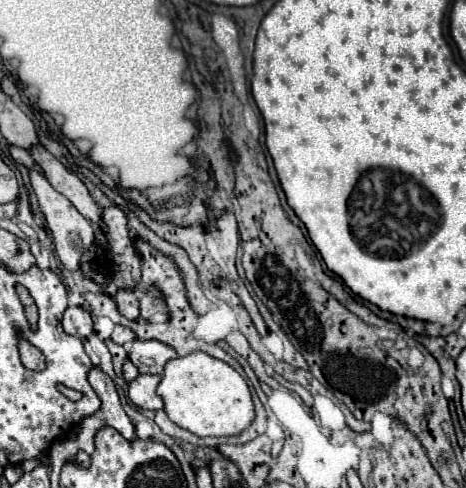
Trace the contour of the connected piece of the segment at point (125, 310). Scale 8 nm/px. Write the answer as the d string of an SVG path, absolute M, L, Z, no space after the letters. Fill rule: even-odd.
M121 289L115 297L119 311L127 317L127 319L137 319L139 317L139 299L135 295L135 291L131 289Z

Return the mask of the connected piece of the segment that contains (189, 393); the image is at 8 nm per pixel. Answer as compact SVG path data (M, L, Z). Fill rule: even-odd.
M203 351L171 359L161 377L157 395L165 401L165 413L173 423L199 437L241 435L255 419L255 407L247 381L229 363Z

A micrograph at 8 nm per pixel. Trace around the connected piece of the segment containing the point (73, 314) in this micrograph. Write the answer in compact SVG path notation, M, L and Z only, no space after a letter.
M69 307L63 315L63 329L75 337L89 337L93 329L93 317L83 307Z

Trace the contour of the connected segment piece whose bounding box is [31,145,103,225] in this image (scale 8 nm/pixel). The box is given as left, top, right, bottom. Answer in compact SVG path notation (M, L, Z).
M35 145L31 149L31 155L33 159L43 167L45 171L45 177L47 181L61 193L65 195L77 209L83 217L87 217L89 221L97 221L99 225L103 223L103 217L101 217L101 205L91 197L87 185L75 175L71 173L69 169L63 167L63 163L59 159L55 159L45 147L41 145Z

